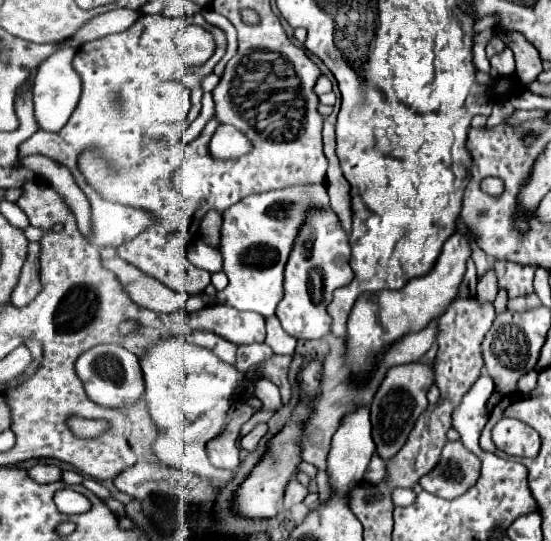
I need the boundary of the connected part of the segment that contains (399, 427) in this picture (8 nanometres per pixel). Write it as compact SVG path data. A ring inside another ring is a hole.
M407 363L389 369L389 375L383 379L371 403L373 441L377 445L377 455L381 455L385 461L391 459L405 445L405 439L413 429L417 417L427 409L427 389L433 383L435 383L433 367L425 363Z

